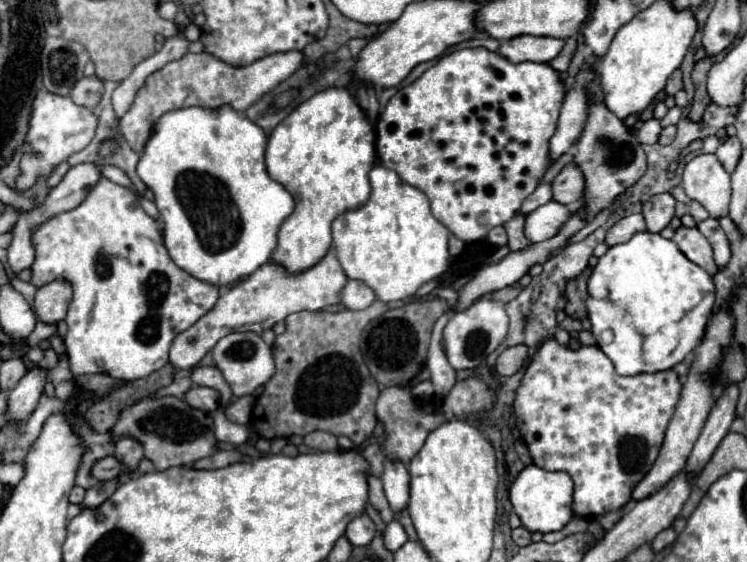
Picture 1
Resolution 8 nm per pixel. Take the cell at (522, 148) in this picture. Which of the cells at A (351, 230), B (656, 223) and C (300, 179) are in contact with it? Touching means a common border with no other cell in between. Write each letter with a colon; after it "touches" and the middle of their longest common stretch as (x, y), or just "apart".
A: touches (423, 192)
B: apart
C: touches (375, 133)

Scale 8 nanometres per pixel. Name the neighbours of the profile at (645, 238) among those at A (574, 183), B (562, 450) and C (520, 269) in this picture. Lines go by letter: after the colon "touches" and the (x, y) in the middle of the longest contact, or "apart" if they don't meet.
A: apart
B: touches (627, 375)
C: apart

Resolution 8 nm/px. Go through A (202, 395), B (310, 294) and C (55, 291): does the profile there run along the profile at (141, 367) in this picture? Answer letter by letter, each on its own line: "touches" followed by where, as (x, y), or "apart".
A: apart
B: touches (192, 324)
C: touches (70, 287)

